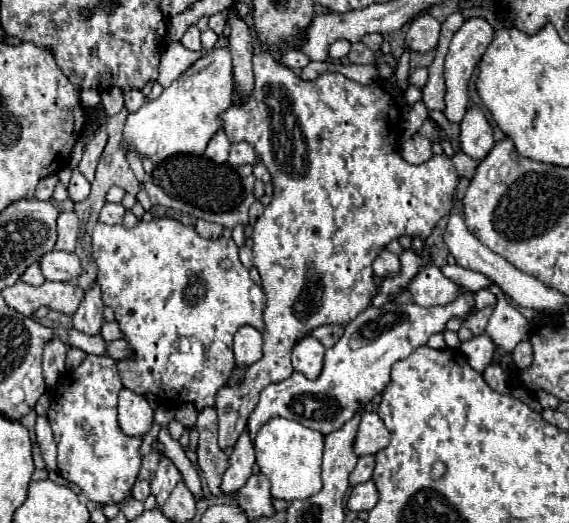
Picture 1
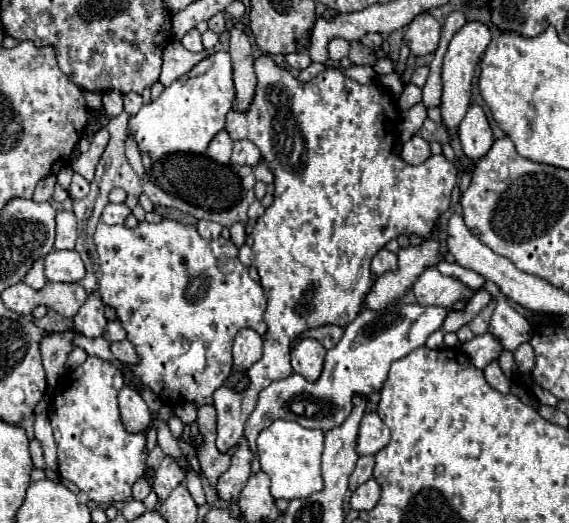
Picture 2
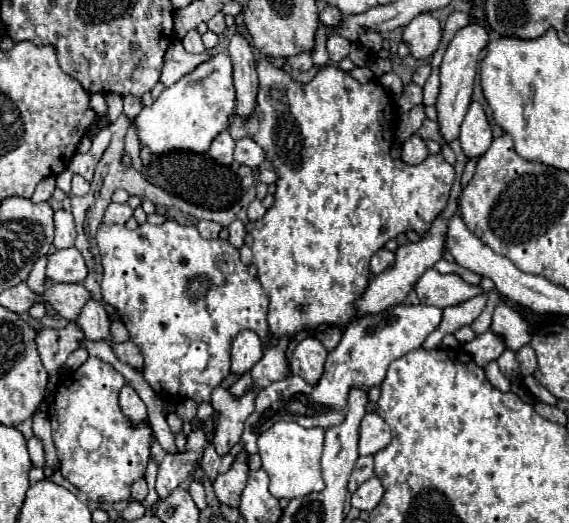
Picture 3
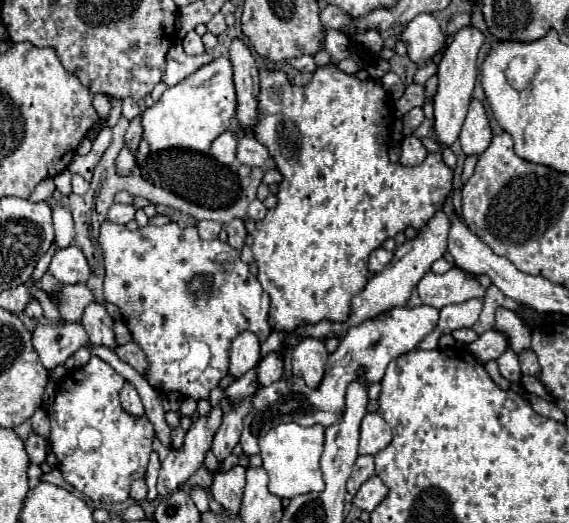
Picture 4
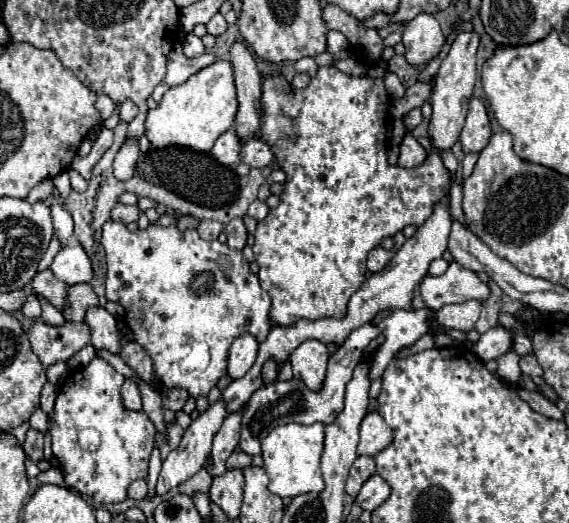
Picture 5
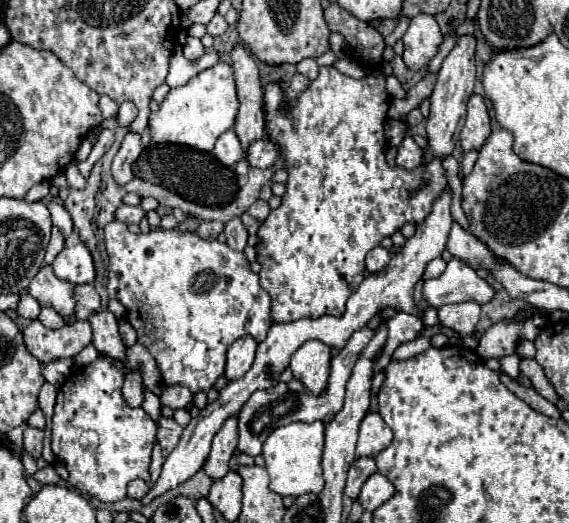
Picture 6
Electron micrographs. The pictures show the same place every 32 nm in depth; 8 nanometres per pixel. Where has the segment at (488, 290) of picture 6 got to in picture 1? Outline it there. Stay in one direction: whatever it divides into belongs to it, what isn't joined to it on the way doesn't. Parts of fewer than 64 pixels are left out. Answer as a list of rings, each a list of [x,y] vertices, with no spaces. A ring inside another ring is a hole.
[[[428,264],[422,268],[422,272],[410,282],[408,290],[414,296],[414,302],[418,306],[444,306],[456,300],[460,296],[462,286],[456,284],[454,280],[446,278],[438,266]]]

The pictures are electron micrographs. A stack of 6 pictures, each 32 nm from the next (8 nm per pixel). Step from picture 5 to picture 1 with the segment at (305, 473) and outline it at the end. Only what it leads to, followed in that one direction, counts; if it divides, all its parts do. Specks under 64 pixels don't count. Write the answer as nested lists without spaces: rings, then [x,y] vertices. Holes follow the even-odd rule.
[[[272,418],[268,424],[260,428],[254,446],[256,446],[256,462],[260,466],[260,472],[268,476],[274,498],[292,502],[298,498],[308,498],[322,488],[320,480],[320,464],[324,448],[322,432],[306,428],[294,420]]]

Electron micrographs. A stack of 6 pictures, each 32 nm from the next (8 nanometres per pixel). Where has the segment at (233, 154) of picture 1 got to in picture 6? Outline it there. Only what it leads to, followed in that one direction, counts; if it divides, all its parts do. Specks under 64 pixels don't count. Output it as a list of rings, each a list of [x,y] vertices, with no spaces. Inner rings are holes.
[[[258,140],[258,142],[252,142],[250,148],[248,148],[248,156],[246,156],[246,162],[254,168],[272,168],[278,160],[278,148],[272,140]]]

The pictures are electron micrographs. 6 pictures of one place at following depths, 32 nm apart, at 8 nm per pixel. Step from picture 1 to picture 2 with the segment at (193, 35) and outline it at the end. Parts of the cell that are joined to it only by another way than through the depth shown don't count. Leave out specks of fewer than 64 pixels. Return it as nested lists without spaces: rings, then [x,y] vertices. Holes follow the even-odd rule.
[[[190,30],[180,42],[182,42],[184,48],[190,50],[190,52],[200,52],[200,50],[204,50],[202,40],[200,40],[200,32],[198,32],[198,30]]]

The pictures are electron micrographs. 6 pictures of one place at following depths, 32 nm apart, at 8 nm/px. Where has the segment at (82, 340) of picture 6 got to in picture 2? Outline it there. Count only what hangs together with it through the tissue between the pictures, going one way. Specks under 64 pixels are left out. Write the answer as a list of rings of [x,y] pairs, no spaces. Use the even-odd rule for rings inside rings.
[[[68,328],[64,332],[46,332],[40,340],[40,354],[50,388],[54,388],[58,384],[58,378],[64,374],[64,362],[68,358],[68,352],[74,348],[72,336],[76,336],[76,330]]]

